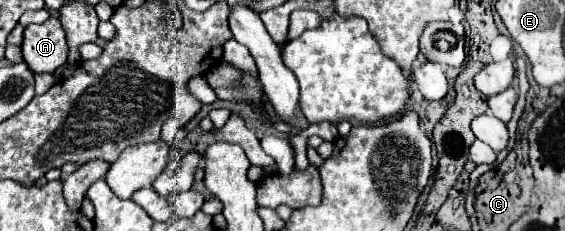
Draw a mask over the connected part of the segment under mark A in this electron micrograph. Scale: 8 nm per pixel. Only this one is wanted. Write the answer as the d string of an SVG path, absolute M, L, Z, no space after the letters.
M50 17L42 25L24 29L22 55L32 73L54 73L68 61L68 41L60 19Z

